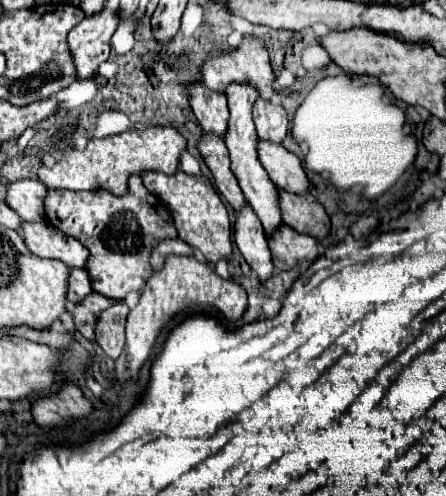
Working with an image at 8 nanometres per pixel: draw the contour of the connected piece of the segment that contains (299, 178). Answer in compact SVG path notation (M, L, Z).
M259 140L257 154L275 186L285 186L285 190L293 190L293 194L305 194L309 190L309 180L301 160L287 148L269 140Z

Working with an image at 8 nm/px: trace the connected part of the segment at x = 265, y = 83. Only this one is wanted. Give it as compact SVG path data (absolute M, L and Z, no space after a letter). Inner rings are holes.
M243 36L241 42L229 52L229 54L217 54L217 56L207 56L203 66L201 66L201 74L203 74L203 82L207 84L207 88L223 92L225 90L225 82L253 82L253 86L259 86L261 96L273 98L277 92L271 88L273 82L273 68L269 64L269 56L267 56L267 48L265 42L261 38L255 36Z

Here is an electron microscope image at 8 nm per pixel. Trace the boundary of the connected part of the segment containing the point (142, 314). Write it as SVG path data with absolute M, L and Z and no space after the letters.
M167 256L161 270L157 270L141 292L139 304L127 316L127 354L131 356L131 374L137 376L143 362L149 358L151 348L163 330L163 326L185 308L217 308L227 320L239 320L247 306L245 290L229 280L223 280L207 262L199 262L193 256Z

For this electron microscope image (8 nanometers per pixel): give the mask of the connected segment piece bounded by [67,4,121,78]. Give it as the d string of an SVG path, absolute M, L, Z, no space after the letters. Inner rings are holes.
M107 4L93 16L87 16L69 32L69 48L77 66L77 78L93 78L99 64L109 58L111 36L121 18L119 8L111 10Z

